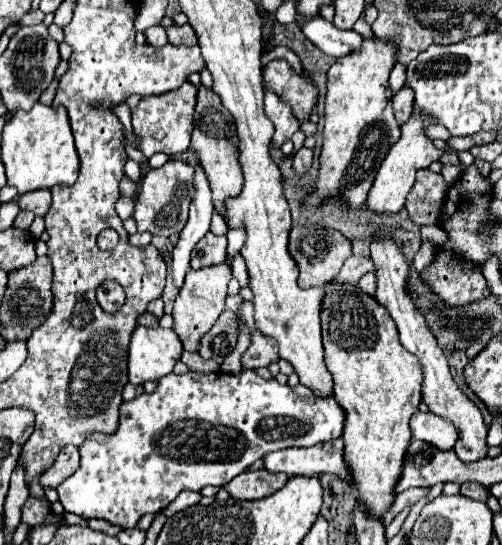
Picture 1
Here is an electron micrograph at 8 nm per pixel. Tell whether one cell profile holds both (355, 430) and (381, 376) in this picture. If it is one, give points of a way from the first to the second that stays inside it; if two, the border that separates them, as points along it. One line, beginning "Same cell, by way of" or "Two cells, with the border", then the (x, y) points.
Same cell, by way of (380, 407)

